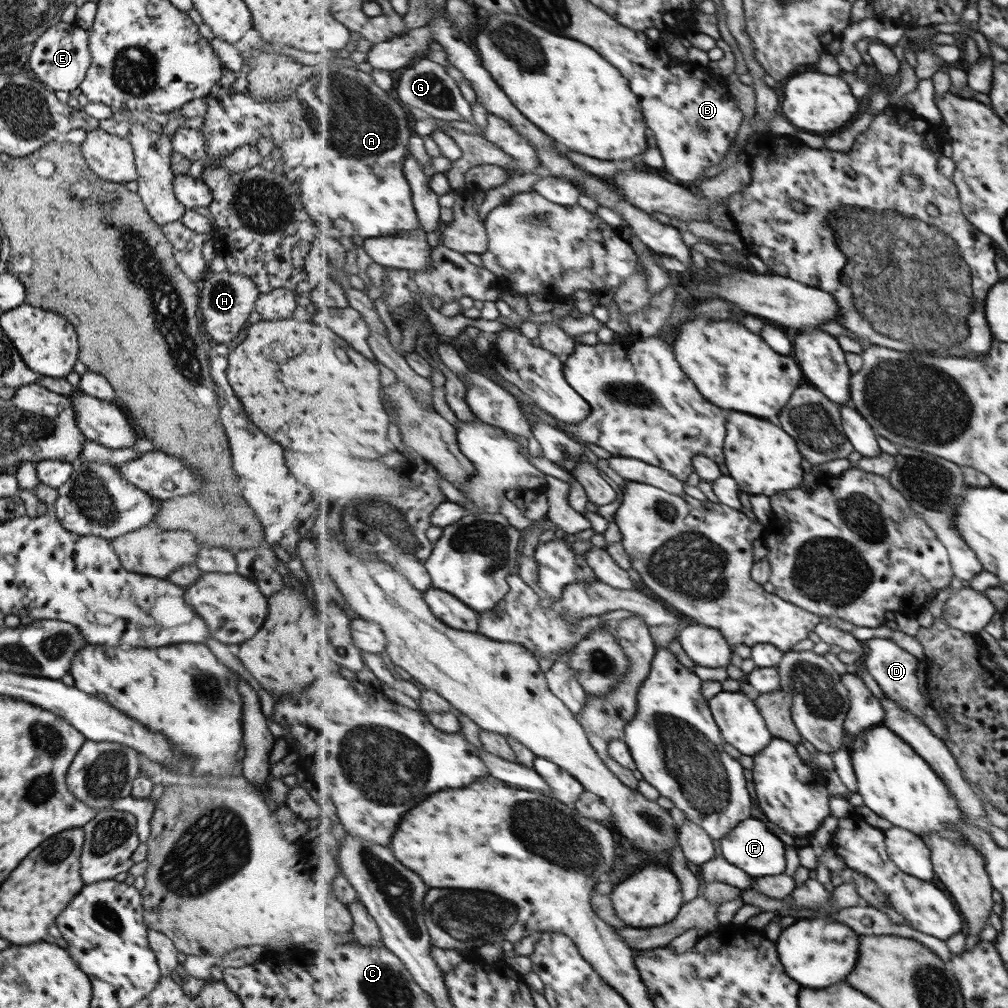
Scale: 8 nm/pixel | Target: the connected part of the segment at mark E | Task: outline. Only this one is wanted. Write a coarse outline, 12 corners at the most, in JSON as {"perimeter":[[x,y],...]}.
{"perimeter":[[50,25],[29,70],[51,91],[78,87],[91,64],[87,32]]}

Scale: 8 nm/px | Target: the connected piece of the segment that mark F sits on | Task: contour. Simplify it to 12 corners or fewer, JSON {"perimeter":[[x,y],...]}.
{"perimeter":[[755,817],[718,842],[754,878],[787,870],[785,844]]}

